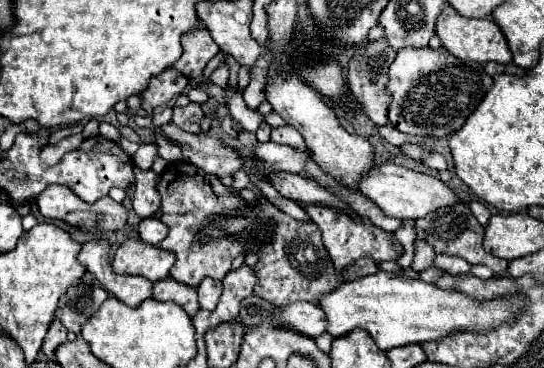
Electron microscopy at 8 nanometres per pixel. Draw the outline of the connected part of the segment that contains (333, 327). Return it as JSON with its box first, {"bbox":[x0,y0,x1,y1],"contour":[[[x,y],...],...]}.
{"bbox":[317,271,523,351],"contour":[[[377,271],[375,275],[341,283],[329,295],[323,295],[317,305],[325,313],[327,333],[331,339],[339,339],[349,331],[363,329],[371,335],[379,349],[389,351],[401,345],[437,341],[451,331],[489,331],[515,317],[521,311],[523,299],[513,297],[477,303],[459,291],[443,291],[431,283],[423,283],[407,275]]]}

